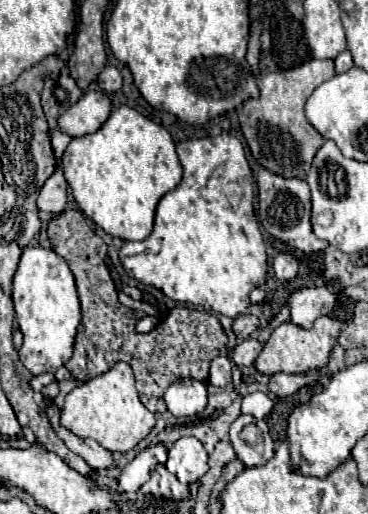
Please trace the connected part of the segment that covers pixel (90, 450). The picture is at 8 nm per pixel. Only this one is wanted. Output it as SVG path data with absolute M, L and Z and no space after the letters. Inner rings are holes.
M51 405L51 407L47 409L47 415L49 415L49 421L51 421L55 433L65 441L65 445L67 445L71 451L75 451L79 457L83 457L91 469L95 469L95 471L105 471L105 469L109 469L109 467L111 467L111 469L117 467L113 455L111 455L107 449L103 449L97 441L75 437L71 431L67 431L67 429L63 429L63 427L59 425L59 409L57 409L57 405Z

